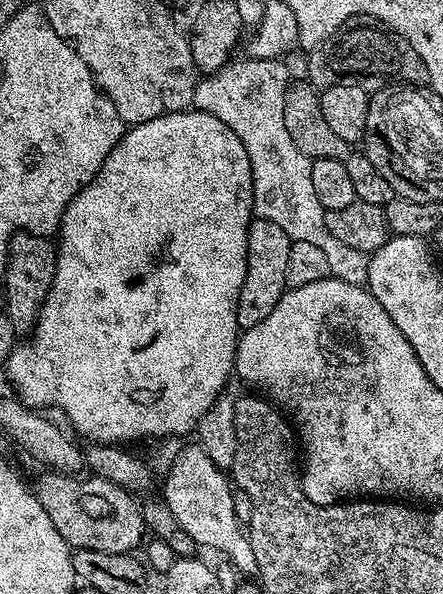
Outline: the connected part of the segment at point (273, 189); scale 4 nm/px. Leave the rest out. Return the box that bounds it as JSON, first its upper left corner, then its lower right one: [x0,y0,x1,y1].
[248,144,369,286]

